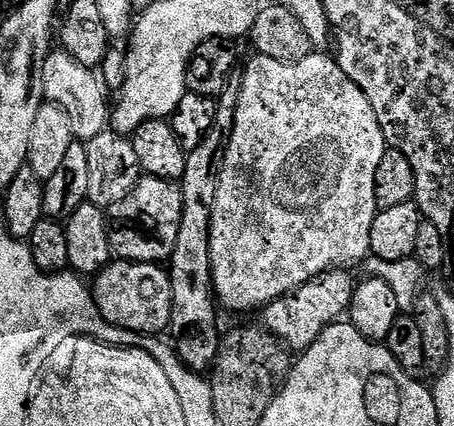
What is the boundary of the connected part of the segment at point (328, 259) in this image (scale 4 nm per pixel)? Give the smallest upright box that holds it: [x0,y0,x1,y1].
[211,54,389,312]

